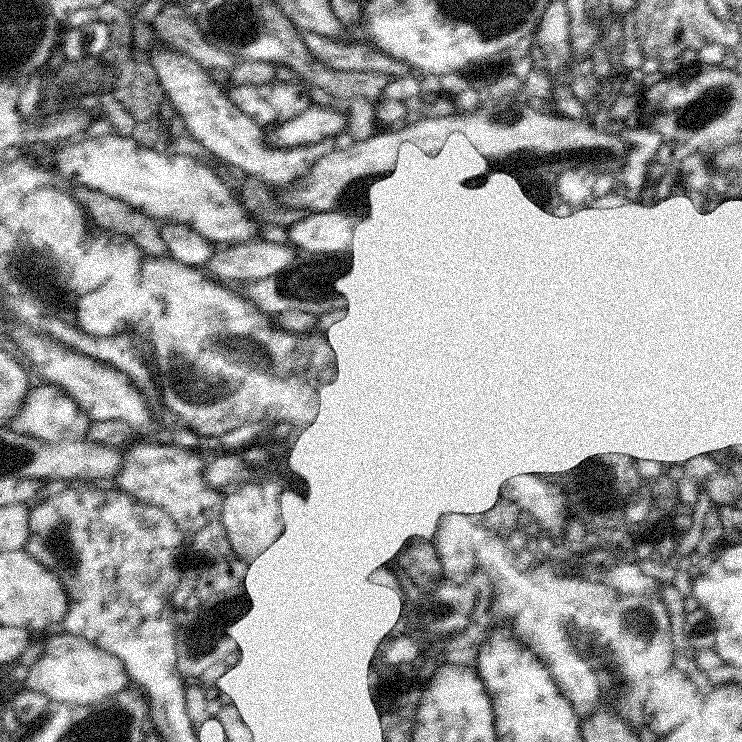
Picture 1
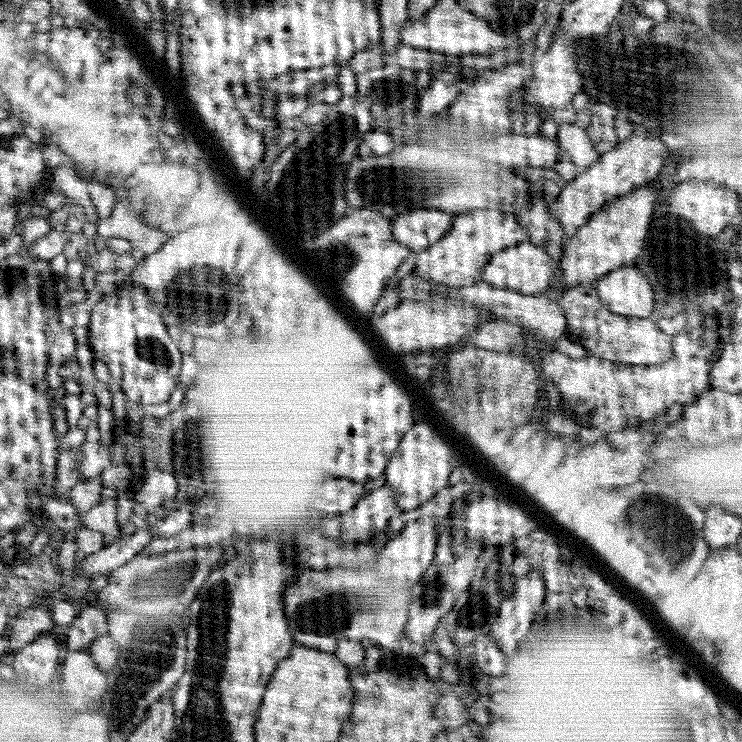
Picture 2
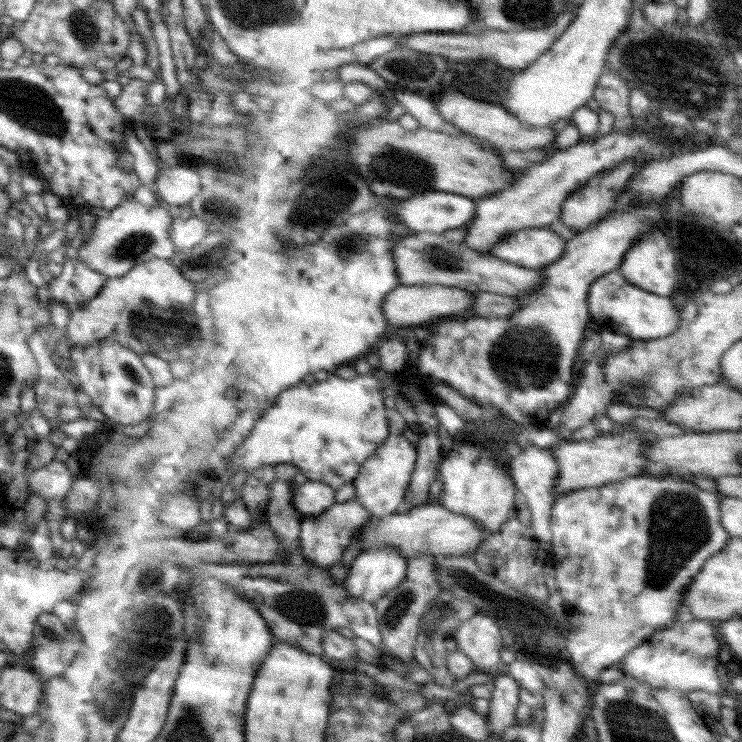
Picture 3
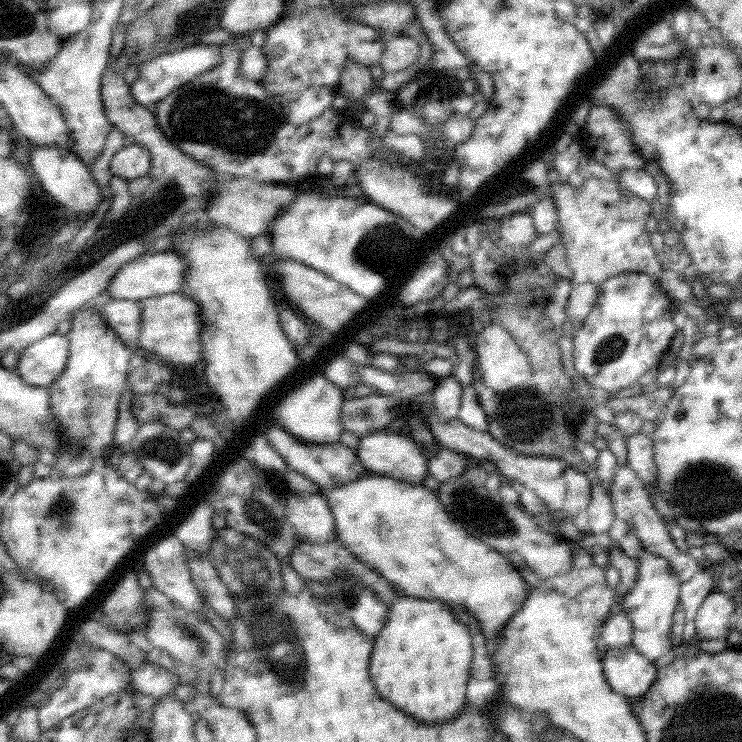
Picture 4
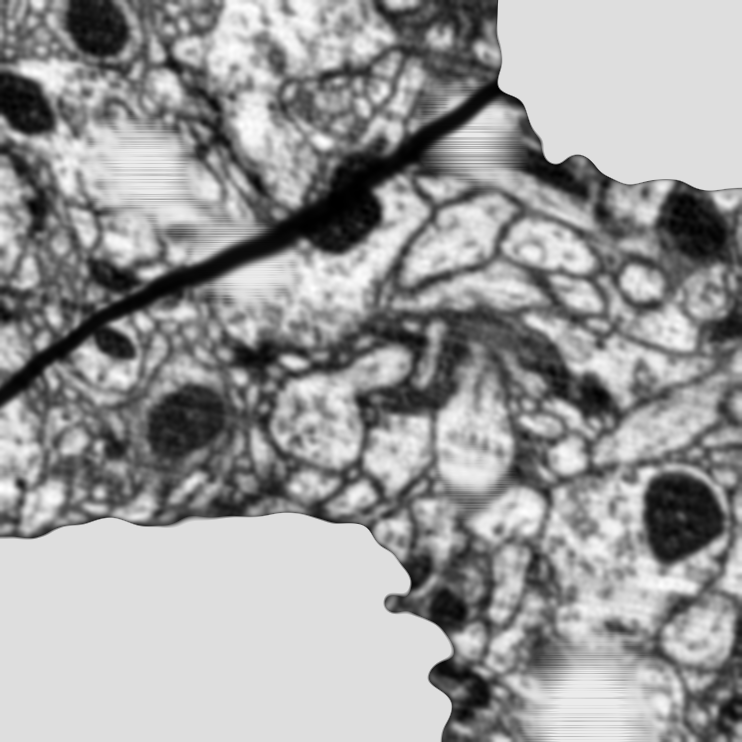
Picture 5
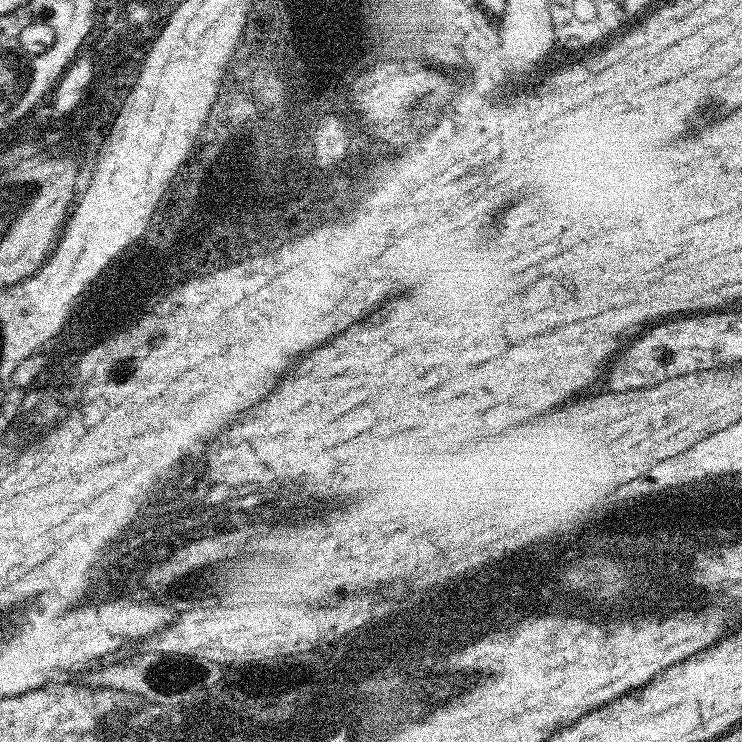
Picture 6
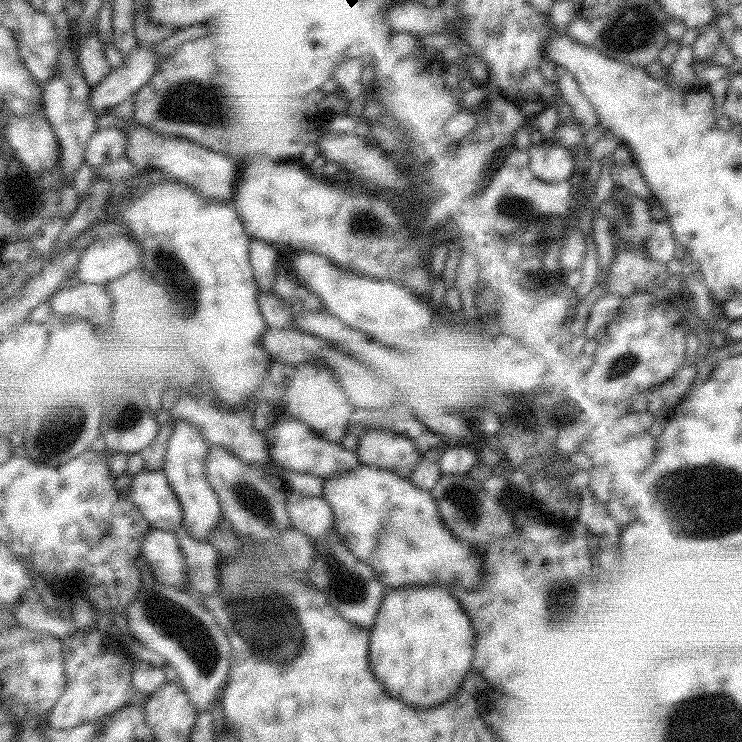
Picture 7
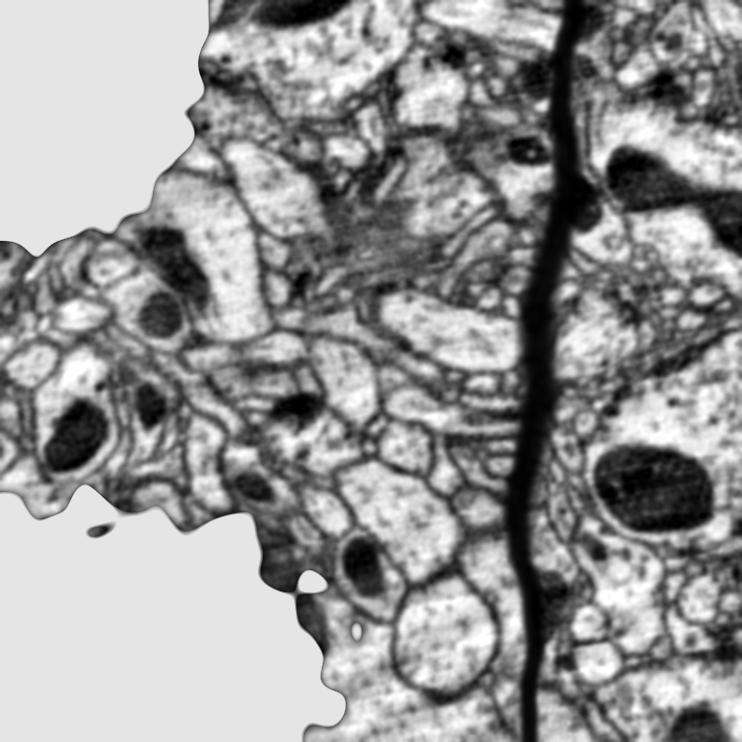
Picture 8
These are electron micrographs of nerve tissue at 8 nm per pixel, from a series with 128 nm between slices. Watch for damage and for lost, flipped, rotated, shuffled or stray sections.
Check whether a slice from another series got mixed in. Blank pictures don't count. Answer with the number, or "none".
6

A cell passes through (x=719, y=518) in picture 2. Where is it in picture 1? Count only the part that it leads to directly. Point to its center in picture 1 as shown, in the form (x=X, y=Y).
(x=6, y=530)

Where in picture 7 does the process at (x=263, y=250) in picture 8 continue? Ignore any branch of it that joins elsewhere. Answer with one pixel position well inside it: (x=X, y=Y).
(x=262, y=258)

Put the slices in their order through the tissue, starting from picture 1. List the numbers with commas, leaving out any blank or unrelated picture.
1, 3, 2, 5, 4, 7, 8

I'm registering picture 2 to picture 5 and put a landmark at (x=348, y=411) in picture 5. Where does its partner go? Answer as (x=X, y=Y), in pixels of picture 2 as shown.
(x=385, y=410)

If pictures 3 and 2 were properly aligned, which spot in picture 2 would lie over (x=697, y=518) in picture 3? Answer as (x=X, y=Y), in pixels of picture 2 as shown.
(x=670, y=539)

